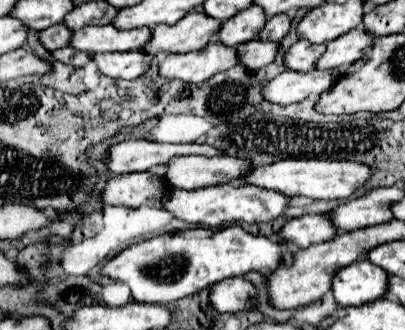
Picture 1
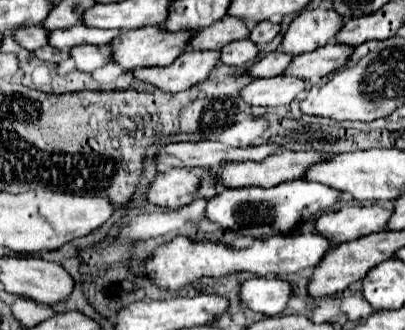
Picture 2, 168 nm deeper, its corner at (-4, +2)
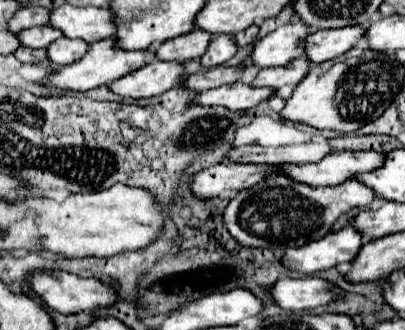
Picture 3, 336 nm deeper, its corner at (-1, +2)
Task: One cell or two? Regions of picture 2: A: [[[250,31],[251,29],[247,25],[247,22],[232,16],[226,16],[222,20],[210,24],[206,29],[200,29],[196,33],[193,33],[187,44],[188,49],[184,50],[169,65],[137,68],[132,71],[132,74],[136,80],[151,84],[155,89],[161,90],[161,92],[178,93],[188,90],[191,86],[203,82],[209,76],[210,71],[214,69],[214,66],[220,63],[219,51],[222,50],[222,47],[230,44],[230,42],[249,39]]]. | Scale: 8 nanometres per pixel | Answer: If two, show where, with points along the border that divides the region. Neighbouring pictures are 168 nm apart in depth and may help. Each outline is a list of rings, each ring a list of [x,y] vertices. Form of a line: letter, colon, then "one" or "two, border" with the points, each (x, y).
A: two, border (188, 48), (198, 50), (215, 49), (218, 51)

